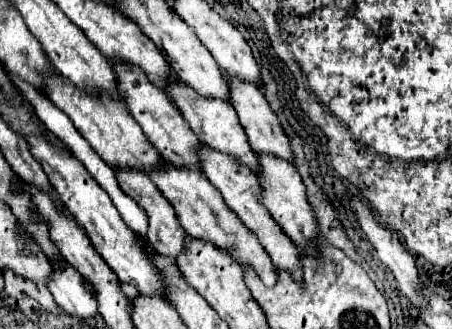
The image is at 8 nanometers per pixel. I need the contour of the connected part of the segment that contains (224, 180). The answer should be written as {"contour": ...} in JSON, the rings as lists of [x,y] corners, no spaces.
{"contour":[[[201,148],[201,166],[203,166],[203,172],[205,172],[207,180],[223,194],[225,202],[229,204],[229,208],[243,220],[243,224],[247,228],[251,228],[253,232],[257,232],[259,242],[269,252],[273,264],[279,270],[289,272],[293,276],[293,280],[297,280],[301,284],[303,282],[301,250],[283,232],[283,228],[277,224],[277,220],[271,216],[271,212],[261,204],[261,186],[259,186],[257,176],[253,172],[249,172],[249,168],[237,164],[237,160],[233,160],[229,156],[221,156],[221,152],[213,152],[211,148]]]}

